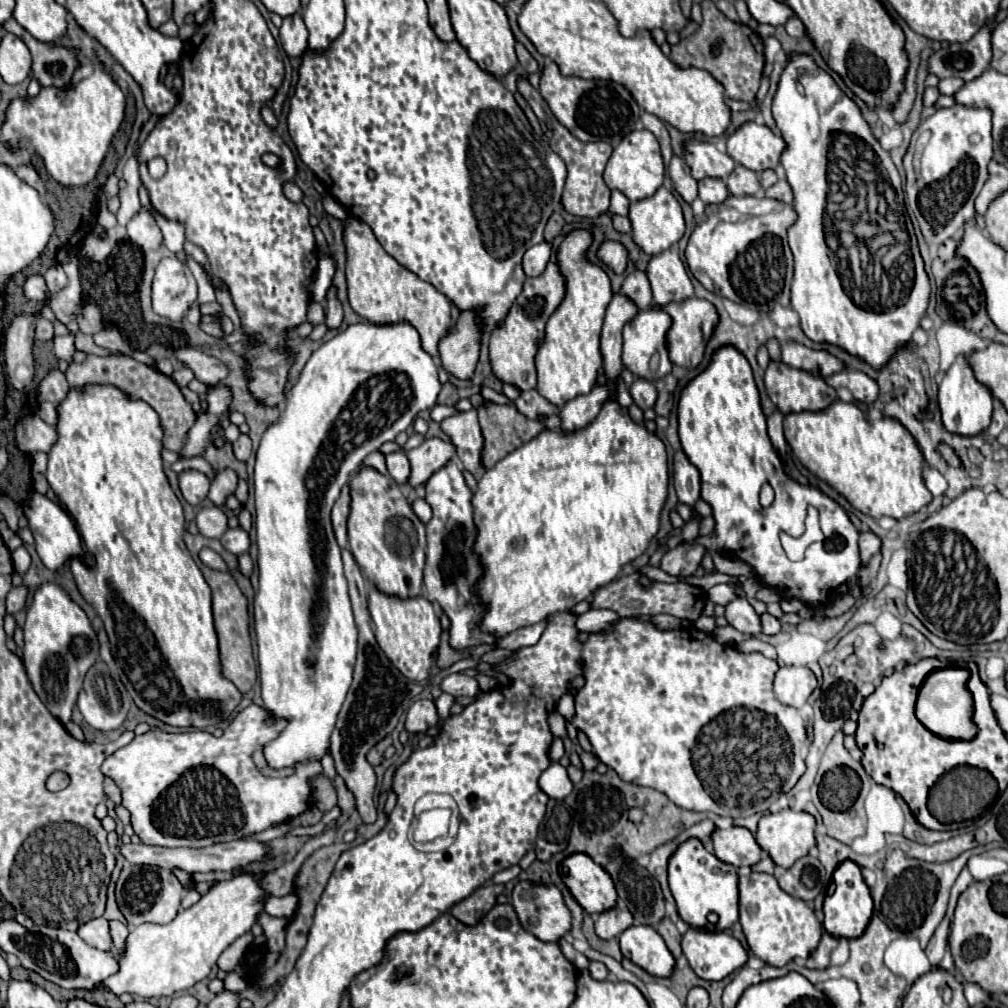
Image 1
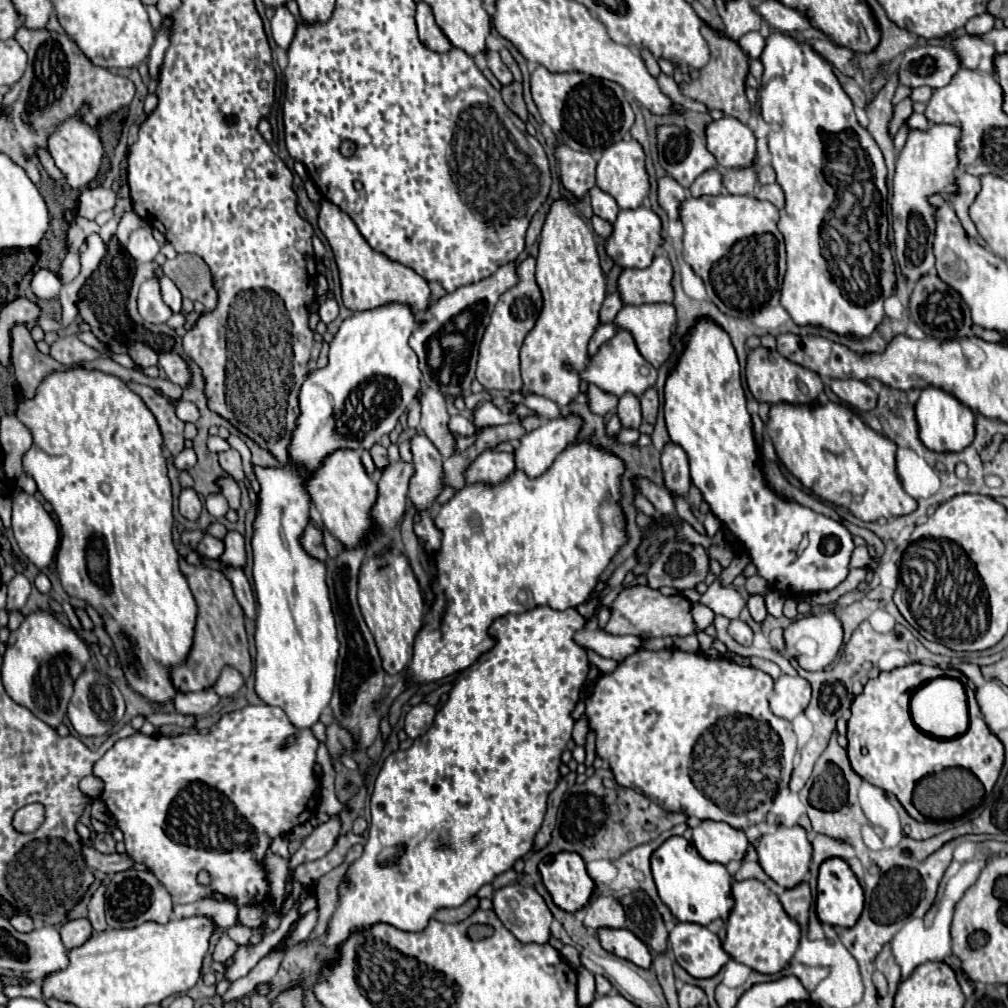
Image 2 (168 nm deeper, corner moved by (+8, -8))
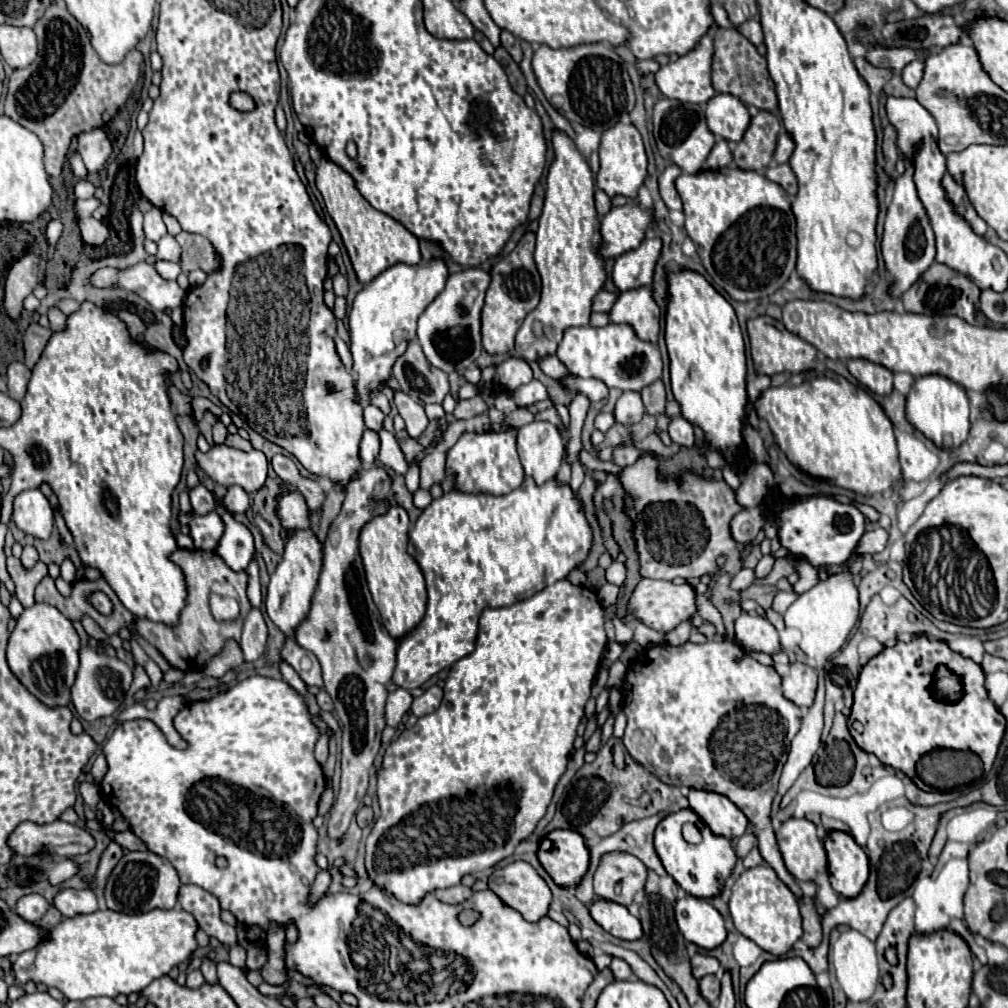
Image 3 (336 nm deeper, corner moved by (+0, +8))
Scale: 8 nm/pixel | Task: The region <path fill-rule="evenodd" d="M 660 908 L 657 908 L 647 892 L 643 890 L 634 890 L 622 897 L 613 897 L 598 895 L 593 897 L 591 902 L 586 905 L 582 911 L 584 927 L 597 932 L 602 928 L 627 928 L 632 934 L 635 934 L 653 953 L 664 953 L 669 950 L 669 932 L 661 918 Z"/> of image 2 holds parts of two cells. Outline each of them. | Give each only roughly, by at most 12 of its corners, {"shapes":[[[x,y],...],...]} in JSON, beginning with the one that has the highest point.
{"shapes":[[[647,892],[619,898],[625,928],[653,953],[669,950],[669,932]],[[593,897],[582,911],[584,927],[625,928],[619,897]]]}

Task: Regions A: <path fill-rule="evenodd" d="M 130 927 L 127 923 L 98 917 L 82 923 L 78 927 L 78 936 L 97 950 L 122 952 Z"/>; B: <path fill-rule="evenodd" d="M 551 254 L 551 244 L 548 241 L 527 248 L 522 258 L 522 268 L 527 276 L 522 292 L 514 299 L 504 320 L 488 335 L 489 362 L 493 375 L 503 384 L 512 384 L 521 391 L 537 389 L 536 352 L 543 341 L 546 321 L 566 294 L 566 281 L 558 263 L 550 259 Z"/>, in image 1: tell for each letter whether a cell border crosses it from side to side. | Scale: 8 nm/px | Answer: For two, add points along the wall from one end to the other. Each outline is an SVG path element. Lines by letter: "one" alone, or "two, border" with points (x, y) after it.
A: two, border (109, 921), (109, 935), (113, 949)
B: two, border (550, 259), (538, 275), (526, 277)

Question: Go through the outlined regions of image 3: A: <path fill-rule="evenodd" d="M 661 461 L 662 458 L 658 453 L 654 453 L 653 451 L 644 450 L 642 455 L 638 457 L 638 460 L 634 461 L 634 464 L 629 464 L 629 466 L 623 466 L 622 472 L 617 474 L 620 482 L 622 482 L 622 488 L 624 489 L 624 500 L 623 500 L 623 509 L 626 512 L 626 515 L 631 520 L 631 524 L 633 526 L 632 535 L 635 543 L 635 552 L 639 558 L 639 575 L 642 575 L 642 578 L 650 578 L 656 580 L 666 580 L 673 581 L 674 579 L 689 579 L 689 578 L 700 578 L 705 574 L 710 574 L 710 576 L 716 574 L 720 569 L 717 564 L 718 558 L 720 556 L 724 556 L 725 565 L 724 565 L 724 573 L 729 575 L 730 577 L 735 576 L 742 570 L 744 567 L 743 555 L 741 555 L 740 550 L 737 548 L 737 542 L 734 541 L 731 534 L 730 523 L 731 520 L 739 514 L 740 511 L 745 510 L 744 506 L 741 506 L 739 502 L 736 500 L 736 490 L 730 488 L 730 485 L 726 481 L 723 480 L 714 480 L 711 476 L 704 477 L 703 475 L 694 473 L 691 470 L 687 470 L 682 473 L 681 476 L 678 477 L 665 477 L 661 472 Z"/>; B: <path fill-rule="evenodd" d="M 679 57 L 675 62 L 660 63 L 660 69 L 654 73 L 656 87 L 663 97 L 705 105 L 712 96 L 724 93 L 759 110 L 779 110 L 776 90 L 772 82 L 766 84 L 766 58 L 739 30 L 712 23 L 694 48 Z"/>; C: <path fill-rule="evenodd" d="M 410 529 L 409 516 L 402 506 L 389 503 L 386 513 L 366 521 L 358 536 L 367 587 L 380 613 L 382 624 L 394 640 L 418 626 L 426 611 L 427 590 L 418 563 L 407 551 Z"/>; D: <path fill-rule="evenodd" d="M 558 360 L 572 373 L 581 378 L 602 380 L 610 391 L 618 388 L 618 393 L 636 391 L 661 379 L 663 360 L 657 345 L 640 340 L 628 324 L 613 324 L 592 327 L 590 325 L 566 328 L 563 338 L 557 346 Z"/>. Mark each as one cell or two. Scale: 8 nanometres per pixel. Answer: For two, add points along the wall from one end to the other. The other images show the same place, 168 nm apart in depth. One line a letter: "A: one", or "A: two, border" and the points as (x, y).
A: one
B: two, border (718, 27), (713, 37), (714, 51), (710, 70), (711, 85), (716, 93)
C: one
D: one

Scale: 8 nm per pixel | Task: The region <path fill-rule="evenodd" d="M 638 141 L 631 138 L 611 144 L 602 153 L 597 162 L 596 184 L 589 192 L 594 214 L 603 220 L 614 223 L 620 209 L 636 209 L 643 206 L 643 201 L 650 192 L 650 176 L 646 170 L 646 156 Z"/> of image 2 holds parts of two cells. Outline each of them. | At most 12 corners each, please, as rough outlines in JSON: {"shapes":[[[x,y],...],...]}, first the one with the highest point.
{"shapes":[[[631,138],[611,144],[597,162],[596,186],[620,209],[650,192],[646,156]],[[594,186],[589,192],[594,214],[614,223],[620,207],[613,196]]]}

